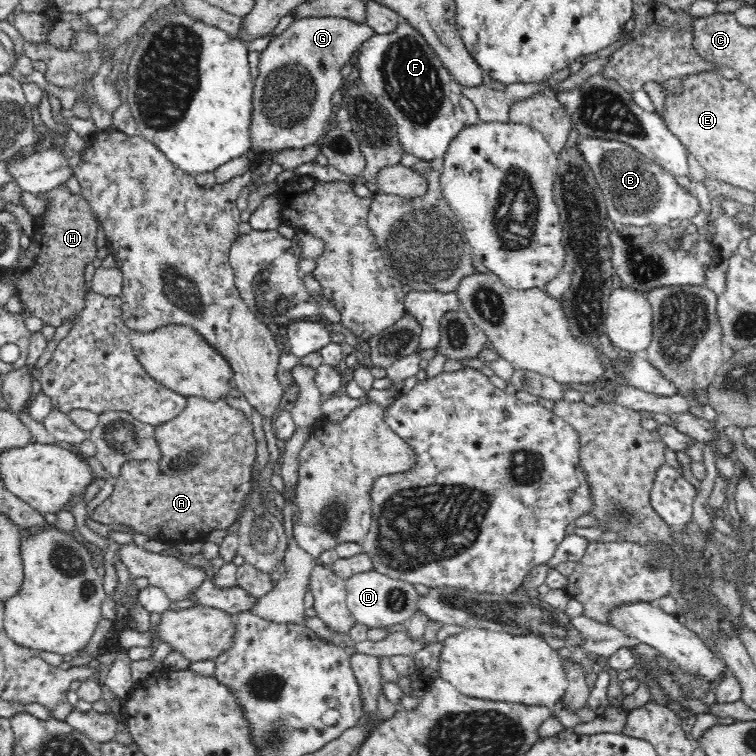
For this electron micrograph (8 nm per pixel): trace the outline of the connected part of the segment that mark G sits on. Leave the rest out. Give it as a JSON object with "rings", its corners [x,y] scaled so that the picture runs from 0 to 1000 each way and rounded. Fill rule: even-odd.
{"rings":[[[405,24],[389,28],[370,48],[358,53],[344,74],[344,99],[336,107],[333,127],[333,198],[325,204],[337,217],[365,200],[399,197],[422,189],[439,161],[444,143],[438,138],[442,122],[454,110],[452,91],[463,86],[468,71],[496,48],[492,37],[458,24]]]}

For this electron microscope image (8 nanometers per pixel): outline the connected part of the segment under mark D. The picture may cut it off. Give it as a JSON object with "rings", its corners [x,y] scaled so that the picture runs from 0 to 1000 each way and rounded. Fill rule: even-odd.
{"rings":[[[495,753],[456,766],[456,776],[459,802],[466,816],[471,819],[472,824],[481,825],[487,831],[508,832],[534,824],[557,802],[556,790],[546,772],[516,765]]]}

